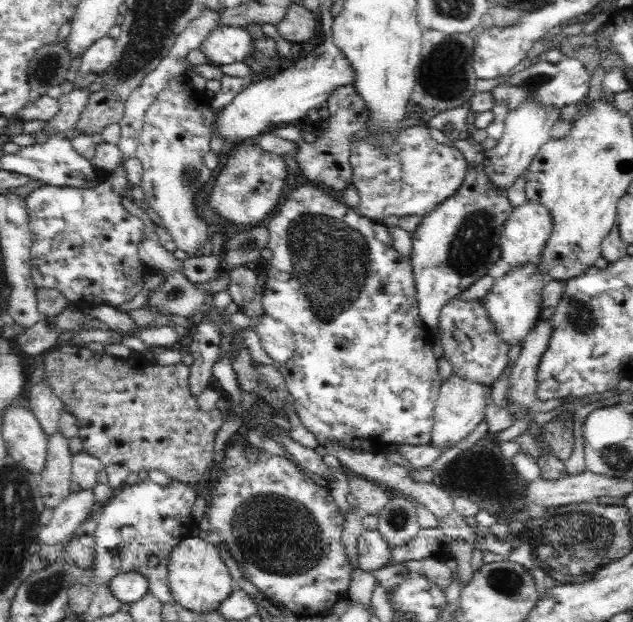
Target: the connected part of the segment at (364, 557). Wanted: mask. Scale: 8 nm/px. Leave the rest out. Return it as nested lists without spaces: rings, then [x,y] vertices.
[[[364,530],[357,542],[357,563],[363,571],[373,573],[391,558],[391,548],[378,530]]]

